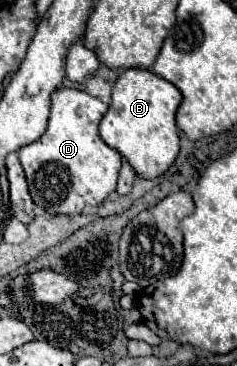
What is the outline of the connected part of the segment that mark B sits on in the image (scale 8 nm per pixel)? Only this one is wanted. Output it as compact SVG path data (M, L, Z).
M137 67L123 69L123 73L115 81L109 111L105 113L99 125L101 139L109 147L119 151L131 163L137 175L153 179L165 173L179 153L175 113L181 101L183 101L181 91L173 83L155 75L153 71Z

